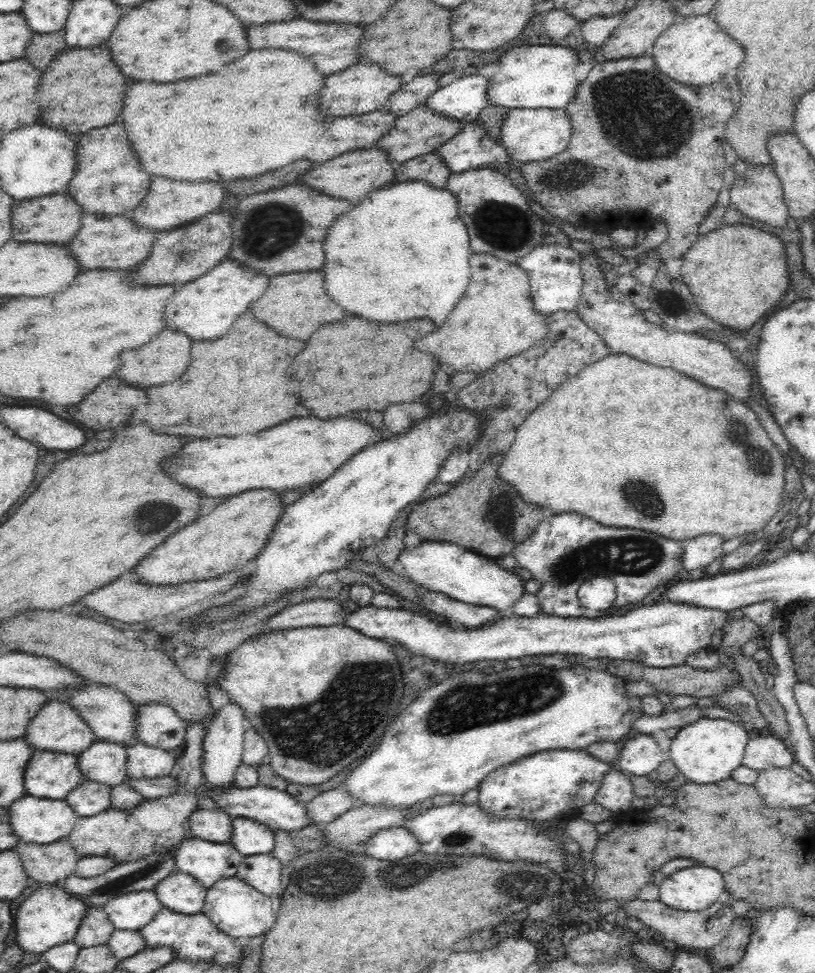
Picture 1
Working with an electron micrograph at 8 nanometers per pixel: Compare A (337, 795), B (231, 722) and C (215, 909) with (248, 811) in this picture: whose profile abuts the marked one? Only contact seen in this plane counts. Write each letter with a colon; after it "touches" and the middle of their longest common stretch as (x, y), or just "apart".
A: touches (305, 813)
B: touches (218, 788)
C: apart

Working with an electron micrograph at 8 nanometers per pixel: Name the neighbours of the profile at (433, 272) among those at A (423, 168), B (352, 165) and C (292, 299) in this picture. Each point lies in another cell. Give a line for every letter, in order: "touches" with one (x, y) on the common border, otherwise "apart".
A: touches (420, 180)
B: touches (371, 192)
C: touches (329, 295)

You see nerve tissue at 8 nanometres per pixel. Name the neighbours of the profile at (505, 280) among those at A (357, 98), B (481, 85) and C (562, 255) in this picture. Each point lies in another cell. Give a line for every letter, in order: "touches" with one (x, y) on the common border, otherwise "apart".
A: apart
B: apart
C: touches (529, 289)

